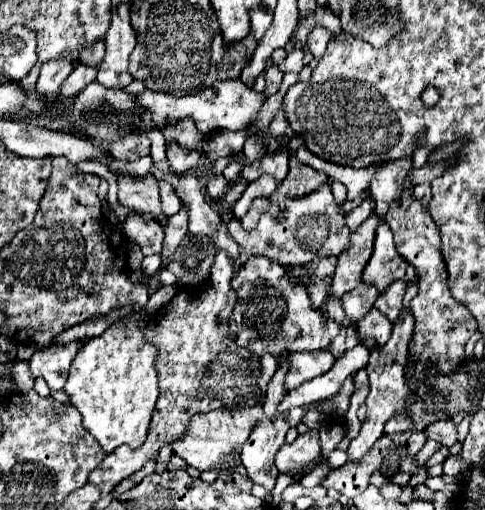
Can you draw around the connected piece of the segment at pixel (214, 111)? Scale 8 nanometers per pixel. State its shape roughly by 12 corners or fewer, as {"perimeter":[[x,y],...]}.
{"perimeter":[[240,80],[182,98],[146,90],[162,128],[192,118],[204,134],[248,128],[268,96]]}

